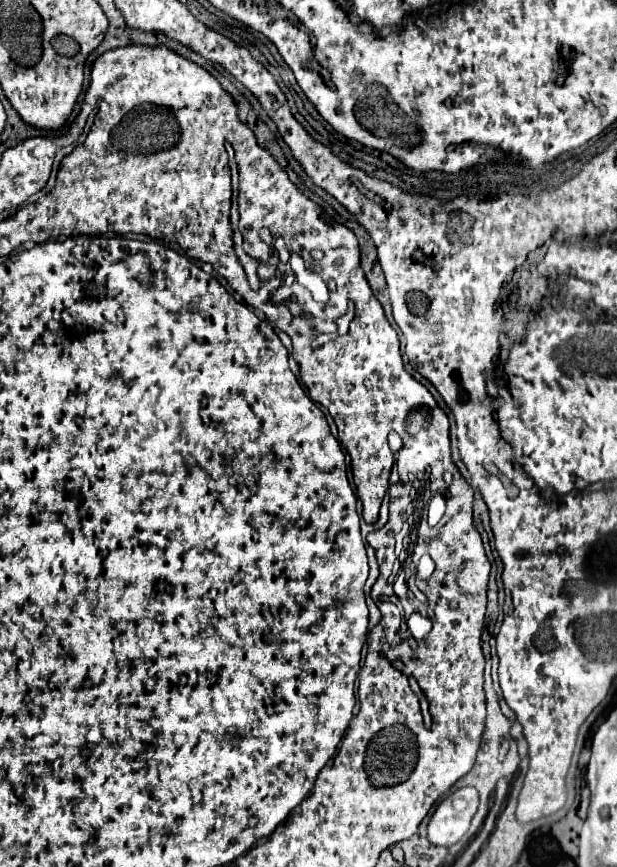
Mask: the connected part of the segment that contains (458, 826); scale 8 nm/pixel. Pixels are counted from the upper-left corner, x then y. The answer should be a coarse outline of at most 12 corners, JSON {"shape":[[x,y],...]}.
{"shape":[[459,788],[433,812],[427,838],[449,848],[479,808],[475,788]]}

